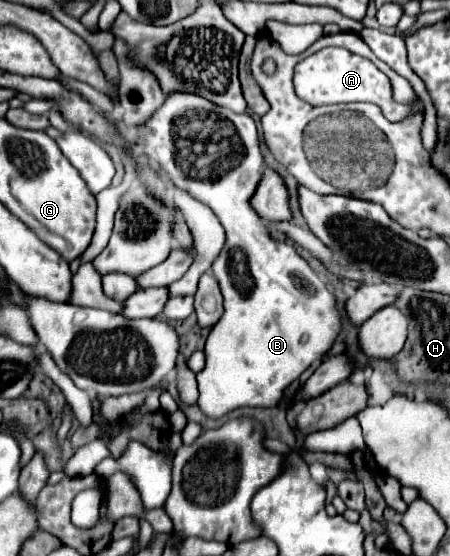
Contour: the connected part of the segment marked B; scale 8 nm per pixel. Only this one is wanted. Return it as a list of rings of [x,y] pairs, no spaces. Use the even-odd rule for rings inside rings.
[[[170,92],[162,108],[136,130],[136,144],[144,154],[168,172],[178,188],[210,206],[226,230],[226,244],[212,264],[212,274],[224,294],[224,314],[210,330],[204,348],[206,368],[196,376],[200,410],[208,418],[222,418],[240,406],[276,406],[286,388],[298,380],[306,368],[326,358],[340,334],[342,318],[326,282],[308,266],[292,244],[270,236],[270,230],[250,204],[264,170],[264,154],[252,116],[248,112],[238,114],[230,108],[210,104],[210,100],[202,100],[202,96],[194,96],[192,92]]]

